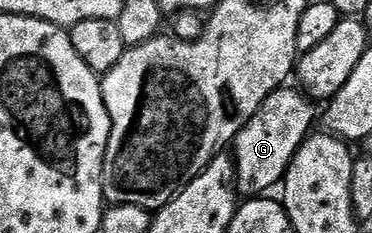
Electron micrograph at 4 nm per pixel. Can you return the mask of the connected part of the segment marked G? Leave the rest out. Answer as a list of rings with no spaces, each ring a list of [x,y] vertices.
[[[281,87],[268,96],[262,103],[262,107],[258,107],[258,111],[250,119],[250,123],[246,123],[246,127],[242,127],[242,131],[237,135],[234,142],[234,160],[236,163],[236,185],[241,194],[247,195],[249,198],[255,199],[261,195],[267,194],[267,189],[272,189],[281,184],[286,175],[286,171],[290,167],[290,163],[294,159],[294,155],[298,151],[300,144],[309,137],[313,132],[314,126],[317,124],[318,113],[315,113],[313,102],[299,88]]]

